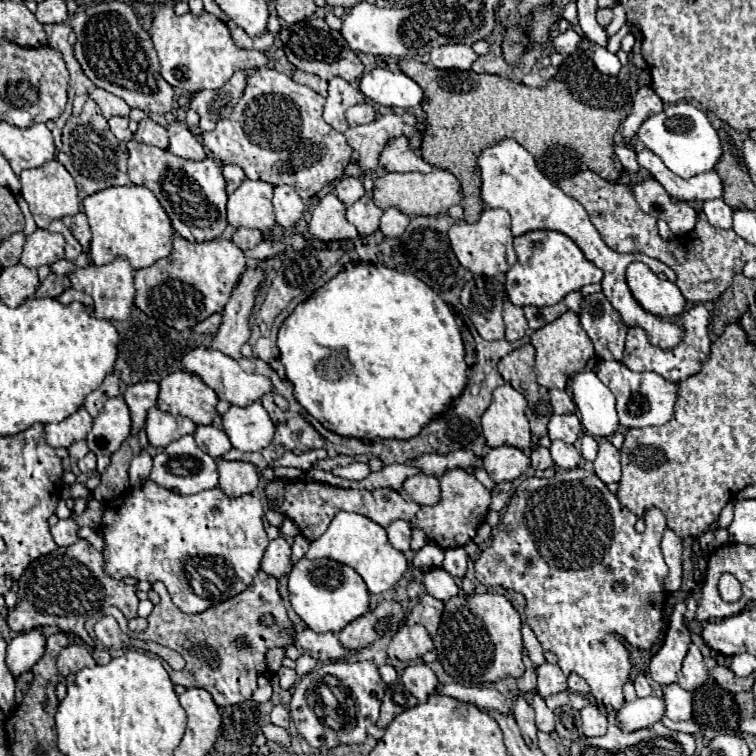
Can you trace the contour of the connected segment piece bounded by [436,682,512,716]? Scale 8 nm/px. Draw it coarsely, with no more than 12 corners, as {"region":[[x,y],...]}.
{"region":[[440,684],[446,694],[482,710],[512,714],[504,694],[494,686]]}

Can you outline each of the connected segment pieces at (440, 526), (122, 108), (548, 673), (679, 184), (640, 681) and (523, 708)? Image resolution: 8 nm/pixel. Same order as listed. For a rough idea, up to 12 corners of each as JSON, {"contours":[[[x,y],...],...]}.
{"contours":[[[464,470],[440,478],[440,502],[410,526],[442,550],[486,520],[488,488]],[[90,86],[88,96],[98,102],[106,118],[128,116],[122,98]],[[558,664],[538,668],[540,696],[564,692],[566,676]],[[646,148],[636,160],[670,196],[704,200],[722,196],[714,170],[684,180]],[[640,674],[634,680],[638,696],[650,696],[650,680]],[[516,696],[512,712],[524,740],[536,746],[530,702]]]}

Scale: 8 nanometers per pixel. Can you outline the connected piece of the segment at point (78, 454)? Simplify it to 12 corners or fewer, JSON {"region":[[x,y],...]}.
{"region":[[78,440],[68,448],[70,460],[76,462],[88,454],[88,444]]}

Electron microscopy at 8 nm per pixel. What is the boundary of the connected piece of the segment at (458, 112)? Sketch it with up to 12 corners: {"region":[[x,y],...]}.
{"region":[[582,50],[530,88],[398,68],[424,90],[420,156],[484,210],[476,156],[514,138],[552,182],[616,182],[632,100]]}

